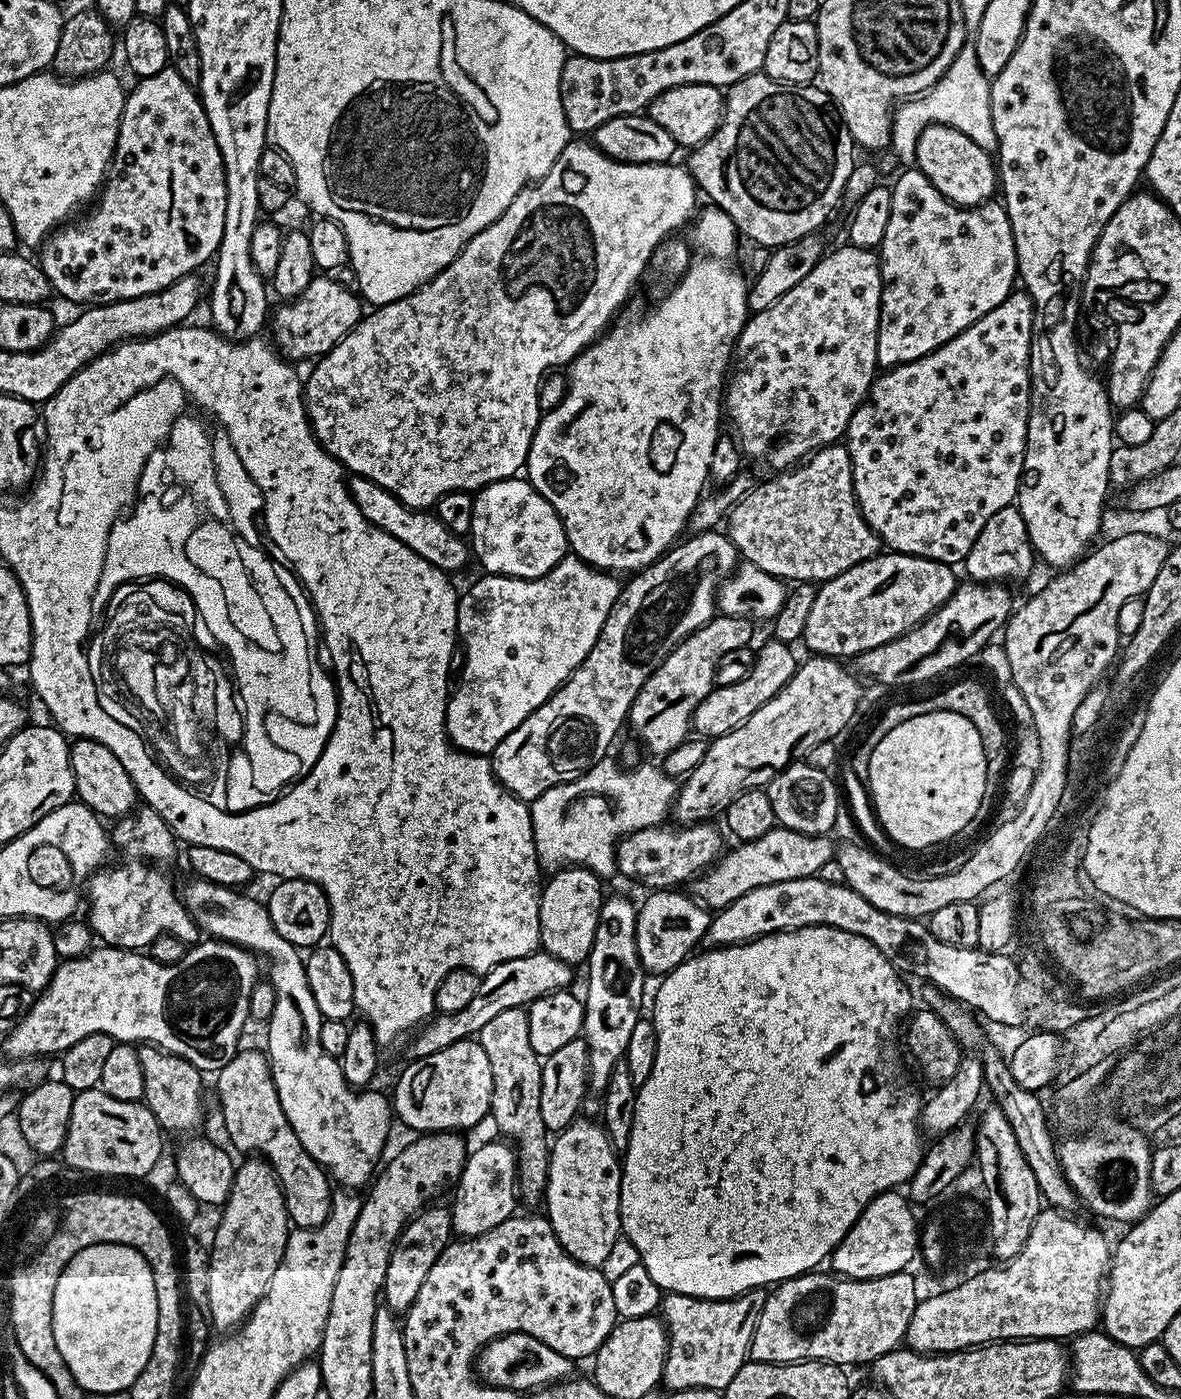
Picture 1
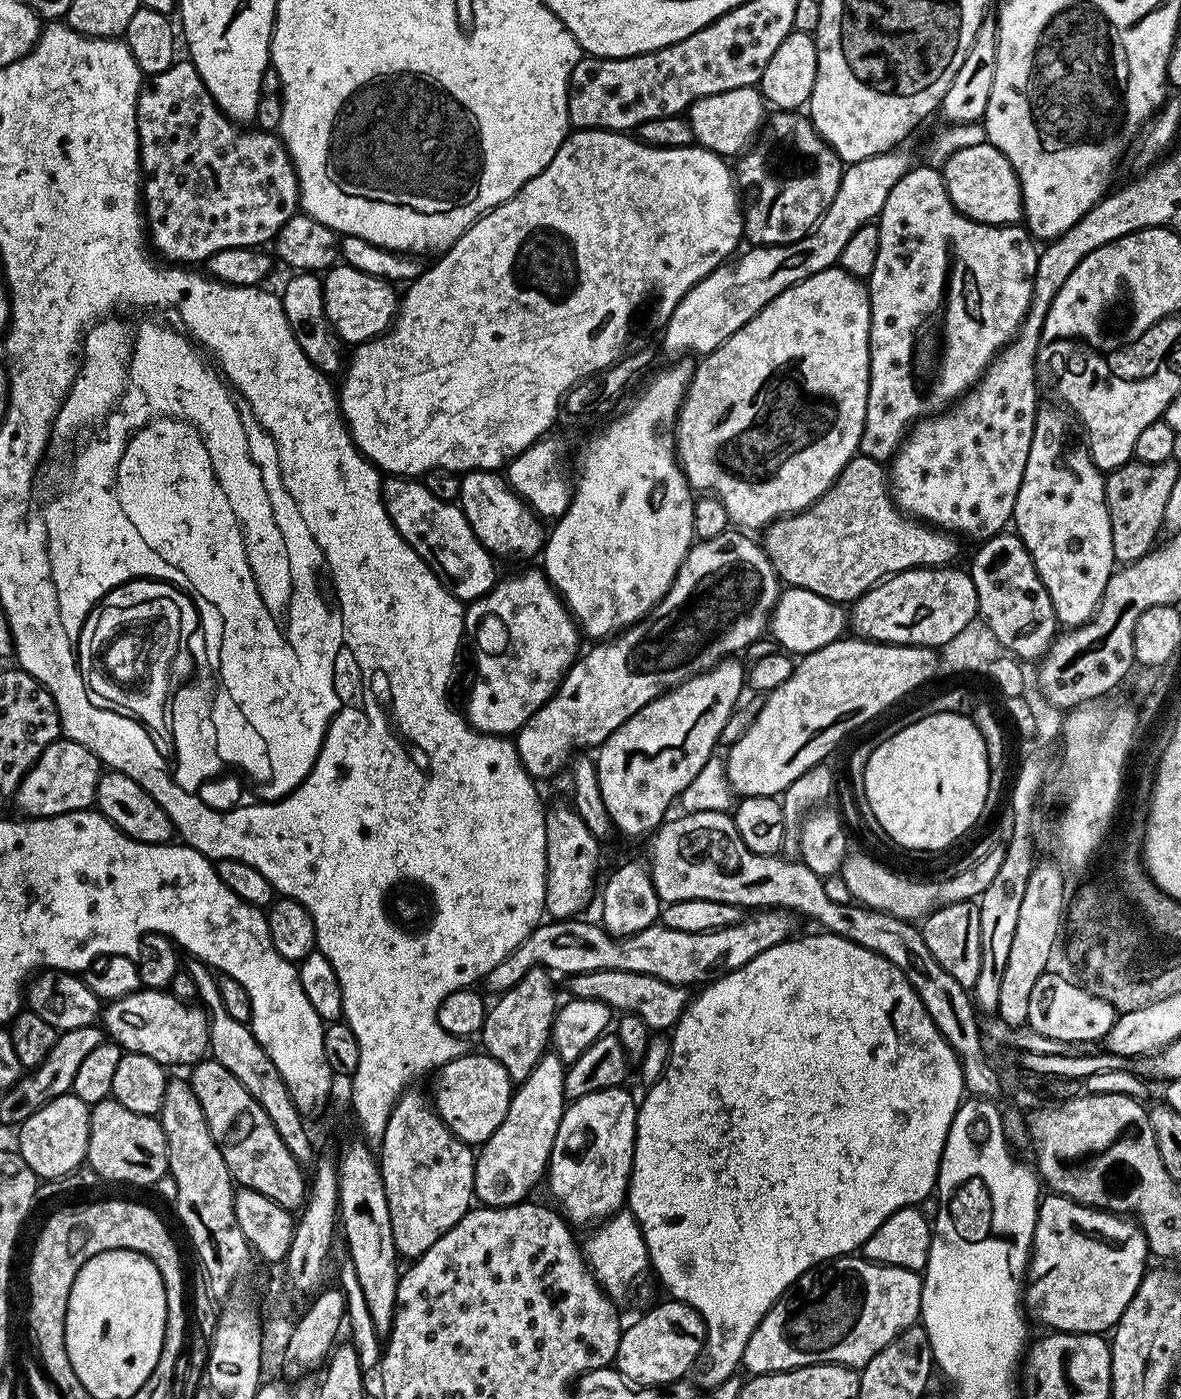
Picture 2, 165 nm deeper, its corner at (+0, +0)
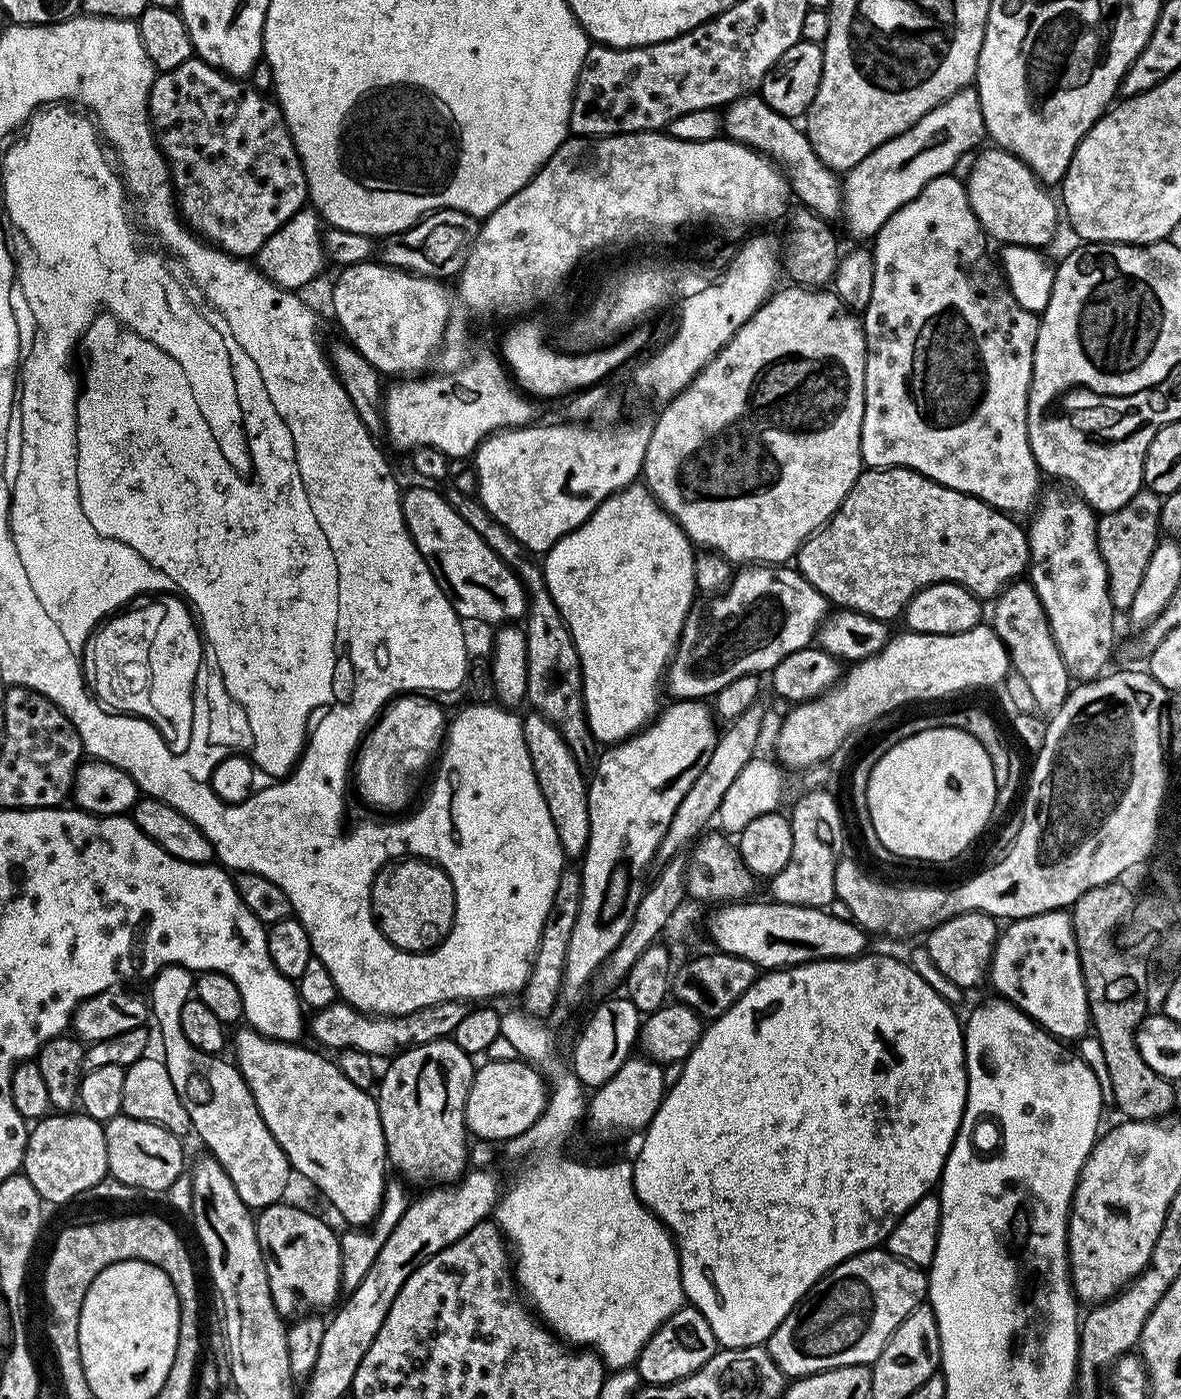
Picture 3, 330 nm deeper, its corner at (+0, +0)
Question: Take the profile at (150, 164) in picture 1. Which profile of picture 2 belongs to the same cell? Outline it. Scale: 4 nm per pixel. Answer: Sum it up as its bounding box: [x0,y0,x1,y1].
[136,62,300,266]

